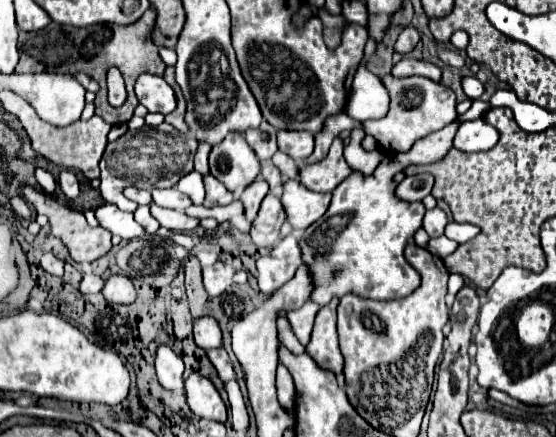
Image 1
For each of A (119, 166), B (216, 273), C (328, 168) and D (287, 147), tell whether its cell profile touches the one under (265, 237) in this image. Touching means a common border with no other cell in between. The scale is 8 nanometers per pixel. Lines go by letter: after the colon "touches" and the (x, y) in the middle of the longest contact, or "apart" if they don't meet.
A: apart
B: apart
C: apart
D: apart

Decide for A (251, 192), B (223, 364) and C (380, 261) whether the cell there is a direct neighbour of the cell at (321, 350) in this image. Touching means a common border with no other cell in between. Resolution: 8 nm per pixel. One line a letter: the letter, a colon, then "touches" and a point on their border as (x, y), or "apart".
A: apart
B: apart
C: touches (330, 302)

